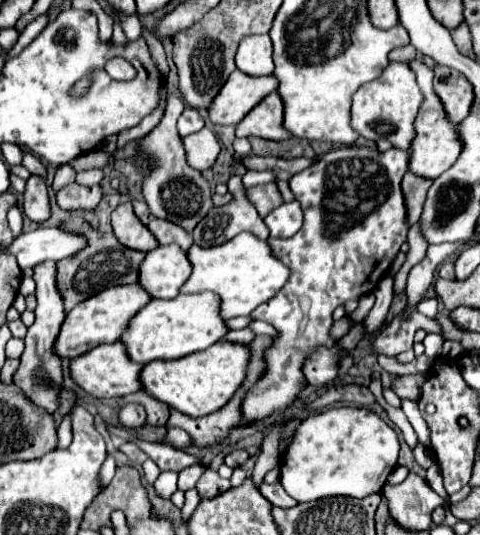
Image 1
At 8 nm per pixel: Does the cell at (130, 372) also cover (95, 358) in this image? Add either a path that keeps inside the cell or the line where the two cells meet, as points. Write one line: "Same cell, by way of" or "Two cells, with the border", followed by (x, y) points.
Same cell, by way of (107, 372)

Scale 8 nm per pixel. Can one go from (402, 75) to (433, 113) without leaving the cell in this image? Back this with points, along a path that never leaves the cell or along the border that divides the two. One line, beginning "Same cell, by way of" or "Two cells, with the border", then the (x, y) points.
Two cells, with the border (408, 64), (415, 73), (418, 87), (423, 95), (423, 100), (421, 100), (421, 105), (414, 121), (415, 136), (413, 136), (409, 150)

